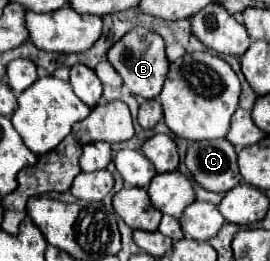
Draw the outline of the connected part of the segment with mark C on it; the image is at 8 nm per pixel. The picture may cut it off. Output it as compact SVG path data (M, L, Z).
M227 139L191 143L185 155L185 165L193 179L207 191L227 193L241 183L237 153Z

